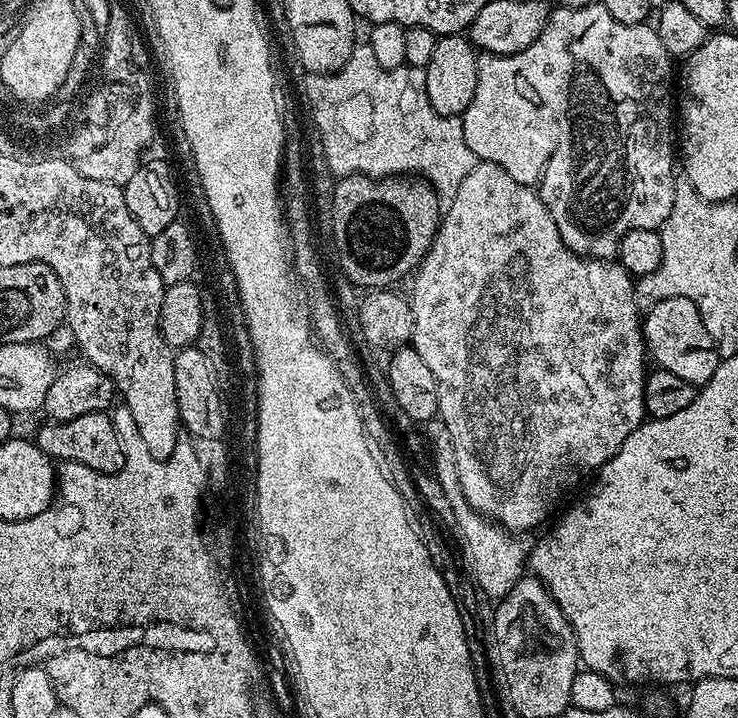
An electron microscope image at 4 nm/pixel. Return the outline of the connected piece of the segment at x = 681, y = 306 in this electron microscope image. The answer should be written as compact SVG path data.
M666 298L656 300L652 308L643 313L642 331L644 347L647 355L656 359L659 367L670 370L670 374L678 374L685 382L702 385L714 378L714 370L718 370L722 353L710 338L710 330L706 330L706 322L702 322L702 314L698 314L698 306L690 302L690 298Z

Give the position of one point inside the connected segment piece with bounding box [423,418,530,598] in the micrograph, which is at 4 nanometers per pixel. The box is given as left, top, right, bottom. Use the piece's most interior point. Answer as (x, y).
(495, 558)

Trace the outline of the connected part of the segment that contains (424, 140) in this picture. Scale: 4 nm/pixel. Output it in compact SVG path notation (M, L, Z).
M367 42L357 43L350 54L346 66L330 75L307 73L303 77L304 96L308 99L308 108L312 111L312 120L320 131L320 142L327 164L337 177L359 174L373 178L398 176L401 174L419 174L436 189L437 196L451 198L462 186L462 178L470 174L477 164L474 150L466 146L462 130L462 119L458 116L443 116L430 106L426 94L426 74L422 68L402 67L386 70L378 66L374 50Z

